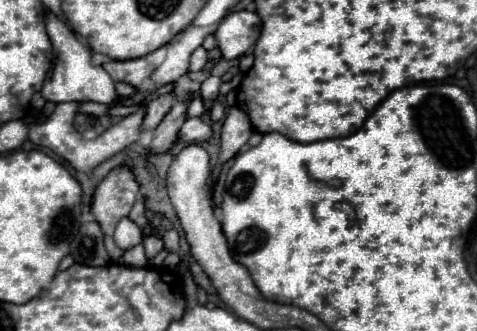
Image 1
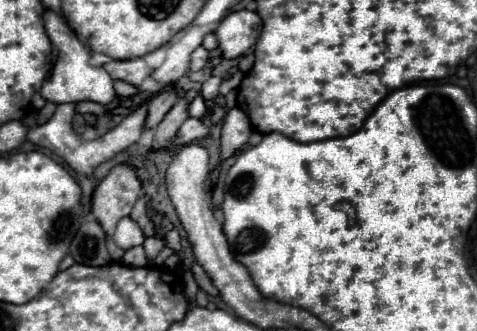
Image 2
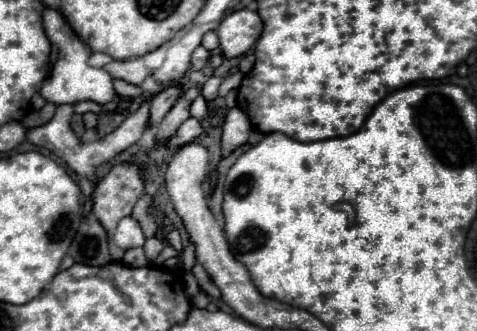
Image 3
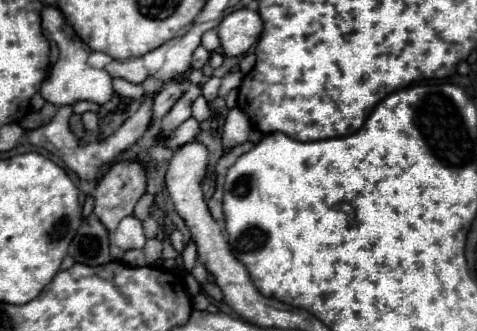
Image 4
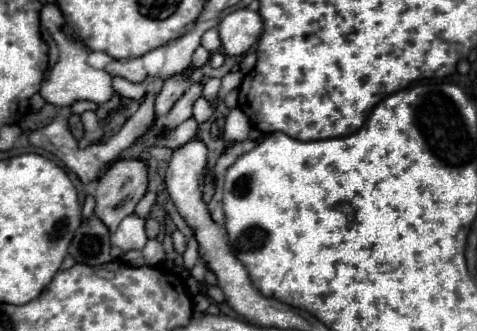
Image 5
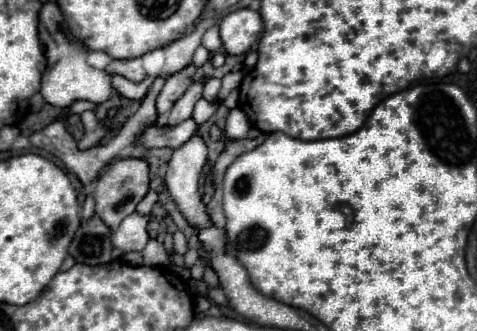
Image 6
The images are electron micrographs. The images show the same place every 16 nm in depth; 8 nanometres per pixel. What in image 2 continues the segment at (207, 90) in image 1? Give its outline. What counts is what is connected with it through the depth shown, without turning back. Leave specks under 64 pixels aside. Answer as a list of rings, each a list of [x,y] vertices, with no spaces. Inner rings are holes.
[[[210,76],[210,78],[202,84],[202,88],[200,88],[202,98],[204,98],[204,100],[216,100],[216,96],[218,96],[218,88],[220,88],[220,82],[222,82],[222,78],[218,78],[218,76]]]

